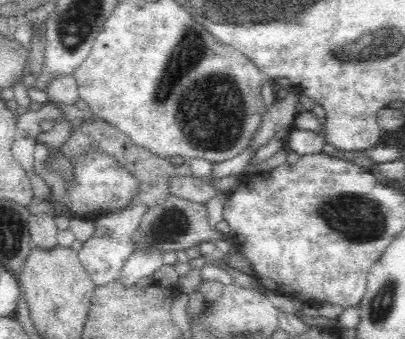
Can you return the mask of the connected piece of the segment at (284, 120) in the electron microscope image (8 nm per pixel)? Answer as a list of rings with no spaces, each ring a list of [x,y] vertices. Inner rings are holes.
[[[298,88],[296,89],[295,93],[288,93],[285,98],[276,100],[275,103],[267,106],[266,112],[262,114],[260,128],[254,132],[248,149],[257,150],[274,138],[274,134],[282,128],[292,127],[298,114],[296,104],[300,102],[300,95],[302,94]]]

